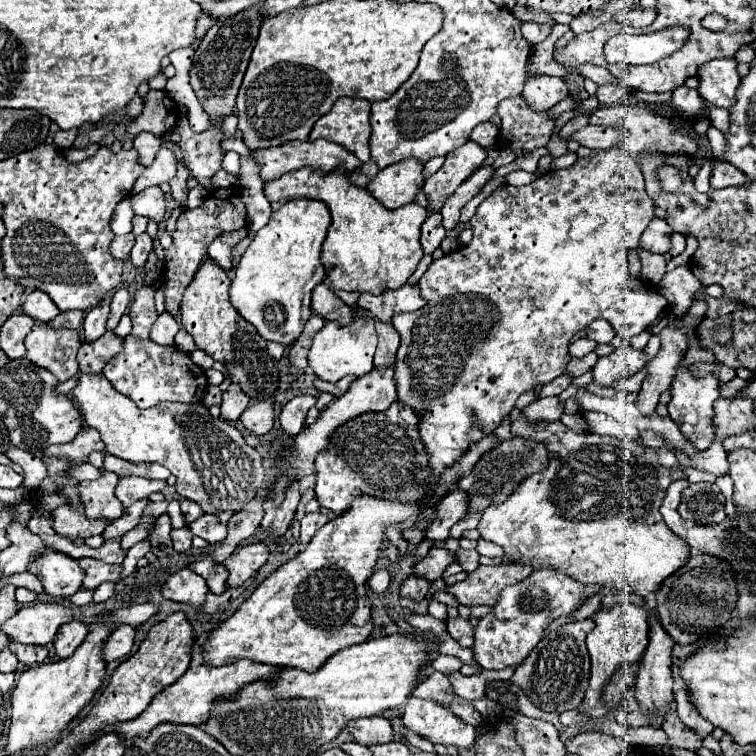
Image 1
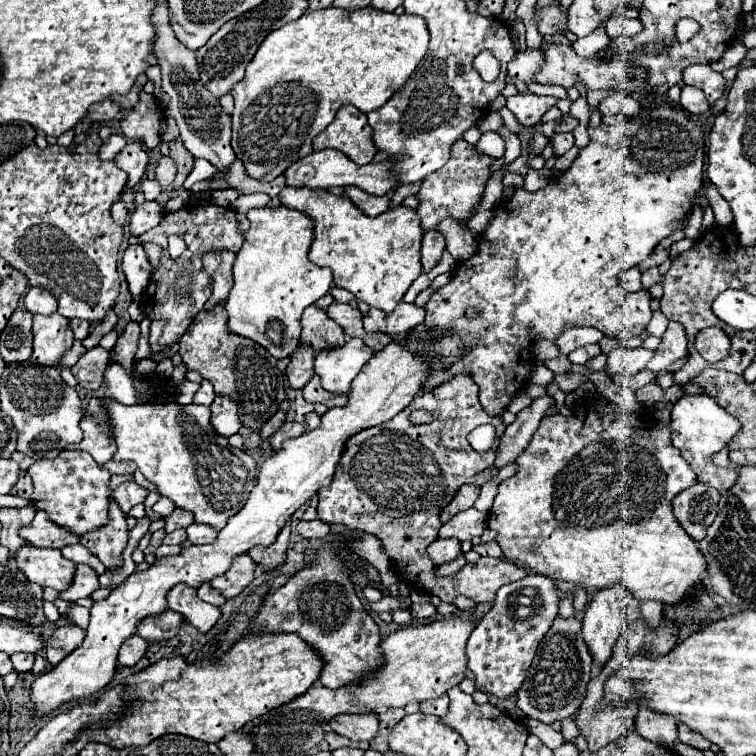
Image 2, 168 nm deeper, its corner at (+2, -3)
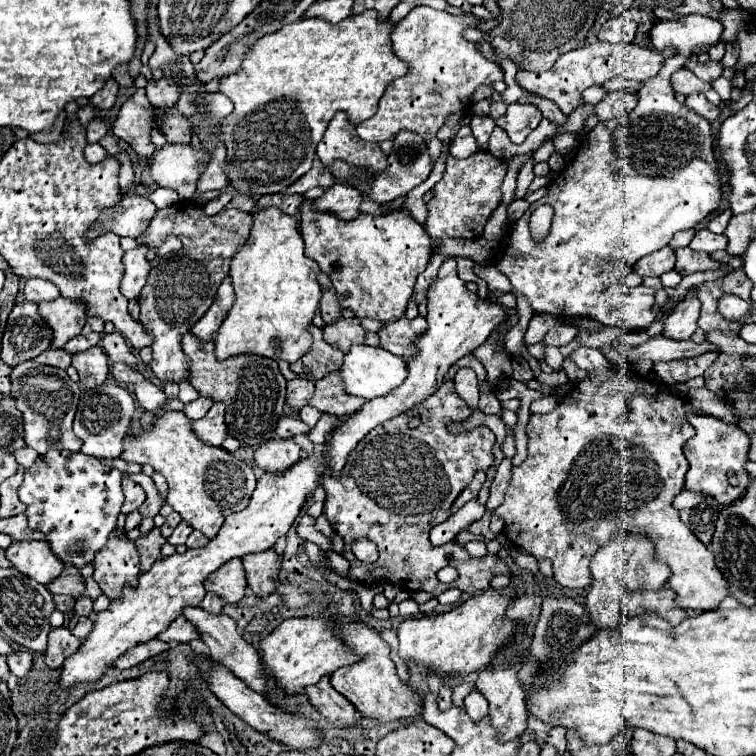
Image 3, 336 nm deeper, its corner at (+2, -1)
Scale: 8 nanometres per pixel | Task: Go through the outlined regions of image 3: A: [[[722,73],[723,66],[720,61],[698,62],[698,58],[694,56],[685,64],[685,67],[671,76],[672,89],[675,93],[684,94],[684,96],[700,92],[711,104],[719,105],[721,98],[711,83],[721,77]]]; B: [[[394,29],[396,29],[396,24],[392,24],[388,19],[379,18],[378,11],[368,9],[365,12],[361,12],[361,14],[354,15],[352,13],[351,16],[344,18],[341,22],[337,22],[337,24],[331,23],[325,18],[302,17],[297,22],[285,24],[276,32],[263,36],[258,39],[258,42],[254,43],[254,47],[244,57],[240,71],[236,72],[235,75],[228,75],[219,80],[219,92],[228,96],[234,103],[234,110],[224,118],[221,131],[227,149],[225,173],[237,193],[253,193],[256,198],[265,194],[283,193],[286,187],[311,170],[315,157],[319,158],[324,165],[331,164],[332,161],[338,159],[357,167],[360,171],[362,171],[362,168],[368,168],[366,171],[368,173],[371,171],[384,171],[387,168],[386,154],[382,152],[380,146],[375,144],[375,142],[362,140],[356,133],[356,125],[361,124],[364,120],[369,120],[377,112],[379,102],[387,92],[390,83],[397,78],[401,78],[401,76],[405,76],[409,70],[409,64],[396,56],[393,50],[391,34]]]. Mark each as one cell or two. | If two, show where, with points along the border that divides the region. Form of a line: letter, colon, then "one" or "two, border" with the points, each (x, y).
A: two, border (684, 67), (688, 67), (701, 79), (707, 80), (710, 83)
B: two, border (355, 125), (343, 110), (339, 110), (329, 120), (323, 136), (317, 143), (317, 156)

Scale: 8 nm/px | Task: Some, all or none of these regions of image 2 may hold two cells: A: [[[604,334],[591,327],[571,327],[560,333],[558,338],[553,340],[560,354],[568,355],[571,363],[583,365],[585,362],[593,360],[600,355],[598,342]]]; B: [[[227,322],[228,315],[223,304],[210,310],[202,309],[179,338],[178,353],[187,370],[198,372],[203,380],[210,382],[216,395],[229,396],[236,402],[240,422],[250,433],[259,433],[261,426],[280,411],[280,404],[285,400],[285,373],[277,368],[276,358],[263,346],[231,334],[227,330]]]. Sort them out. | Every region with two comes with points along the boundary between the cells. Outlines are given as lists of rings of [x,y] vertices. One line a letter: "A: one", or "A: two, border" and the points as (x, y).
A: two, border (597, 343), (588, 343), (577, 347), (567, 354)
B: one

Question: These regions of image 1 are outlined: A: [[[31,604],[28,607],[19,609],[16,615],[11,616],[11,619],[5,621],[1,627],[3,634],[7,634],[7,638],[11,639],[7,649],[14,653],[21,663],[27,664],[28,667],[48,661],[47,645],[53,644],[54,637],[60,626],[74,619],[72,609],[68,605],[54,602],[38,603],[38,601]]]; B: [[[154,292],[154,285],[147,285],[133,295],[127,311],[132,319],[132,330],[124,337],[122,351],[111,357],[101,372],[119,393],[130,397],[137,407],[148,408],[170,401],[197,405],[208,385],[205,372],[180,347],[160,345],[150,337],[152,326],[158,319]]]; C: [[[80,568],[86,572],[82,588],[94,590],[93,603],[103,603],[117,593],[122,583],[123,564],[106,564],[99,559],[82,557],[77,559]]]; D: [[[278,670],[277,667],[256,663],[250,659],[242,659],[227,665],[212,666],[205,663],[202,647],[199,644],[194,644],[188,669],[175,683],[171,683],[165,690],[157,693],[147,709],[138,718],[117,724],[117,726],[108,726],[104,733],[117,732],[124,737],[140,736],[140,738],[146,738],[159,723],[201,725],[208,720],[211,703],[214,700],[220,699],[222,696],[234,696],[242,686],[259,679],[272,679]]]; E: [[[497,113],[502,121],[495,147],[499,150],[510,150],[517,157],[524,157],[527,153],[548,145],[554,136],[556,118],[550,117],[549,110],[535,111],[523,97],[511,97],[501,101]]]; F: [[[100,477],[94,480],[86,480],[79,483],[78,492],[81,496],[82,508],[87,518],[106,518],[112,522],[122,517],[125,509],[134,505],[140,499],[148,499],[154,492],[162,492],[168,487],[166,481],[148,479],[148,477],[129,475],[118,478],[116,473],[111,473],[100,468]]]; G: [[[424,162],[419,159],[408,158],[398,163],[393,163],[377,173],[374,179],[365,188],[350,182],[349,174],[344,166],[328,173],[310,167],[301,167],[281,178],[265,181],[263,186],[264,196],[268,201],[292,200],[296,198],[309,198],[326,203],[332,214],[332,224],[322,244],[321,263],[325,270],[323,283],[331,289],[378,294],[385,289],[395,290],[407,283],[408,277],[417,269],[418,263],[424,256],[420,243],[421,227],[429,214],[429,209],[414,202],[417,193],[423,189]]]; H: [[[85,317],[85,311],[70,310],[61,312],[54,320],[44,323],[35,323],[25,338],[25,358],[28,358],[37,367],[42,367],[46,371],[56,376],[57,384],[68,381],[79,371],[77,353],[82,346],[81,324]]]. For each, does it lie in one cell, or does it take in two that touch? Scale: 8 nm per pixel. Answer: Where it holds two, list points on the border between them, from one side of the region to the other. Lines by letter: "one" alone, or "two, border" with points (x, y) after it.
A: two, border (11, 640), (29, 643), (46, 646)
B: one
C: two, border (117, 586), (113, 582), (106, 580), (93, 589)
D: one
E: one
F: two, border (119, 478), (114, 494), (124, 510)
G: two, border (365, 187), (385, 208), (393, 209), (402, 204), (413, 202)
H: two, border (47, 323), (51, 328), (79, 330)

